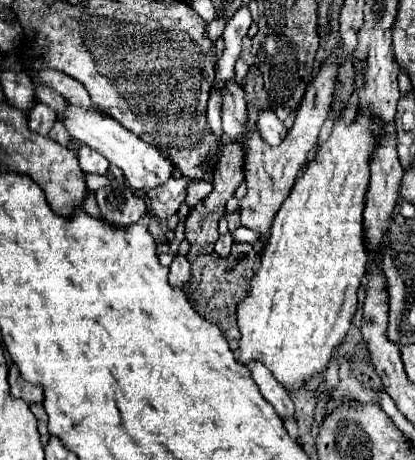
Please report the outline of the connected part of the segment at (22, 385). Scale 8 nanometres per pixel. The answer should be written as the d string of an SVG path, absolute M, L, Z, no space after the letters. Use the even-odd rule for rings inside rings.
M15 363L9 367L9 385L11 385L11 393L15 393L15 397L19 397L27 403L43 403L43 389L39 385L31 385L29 381L25 381Z

